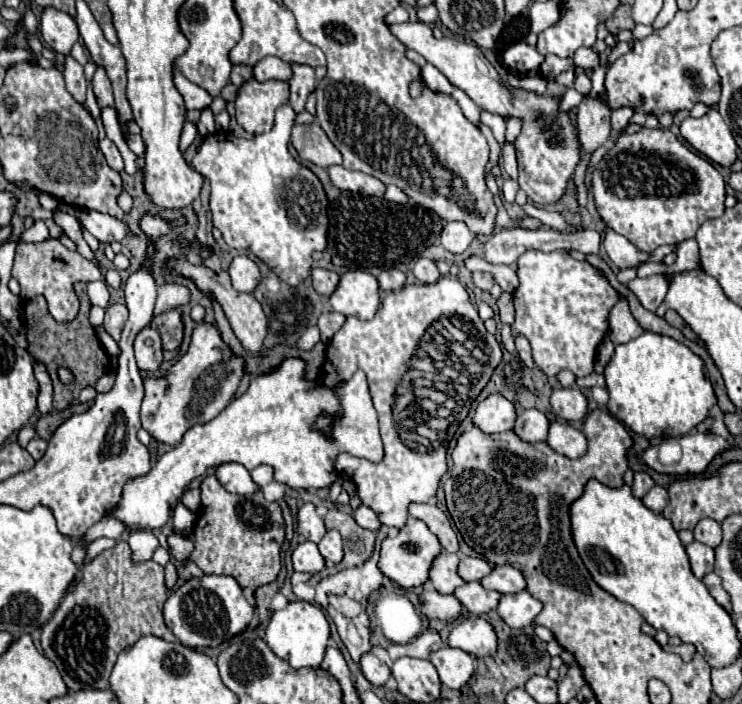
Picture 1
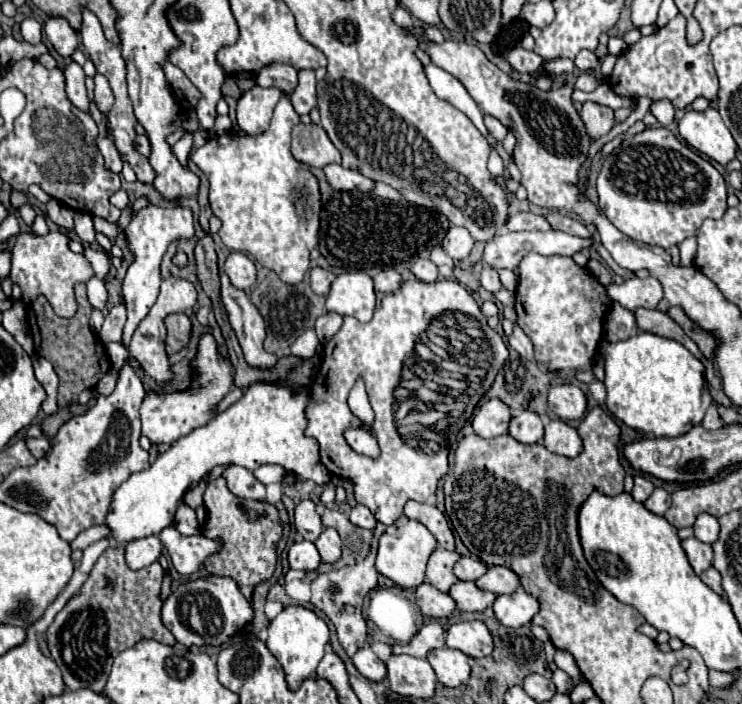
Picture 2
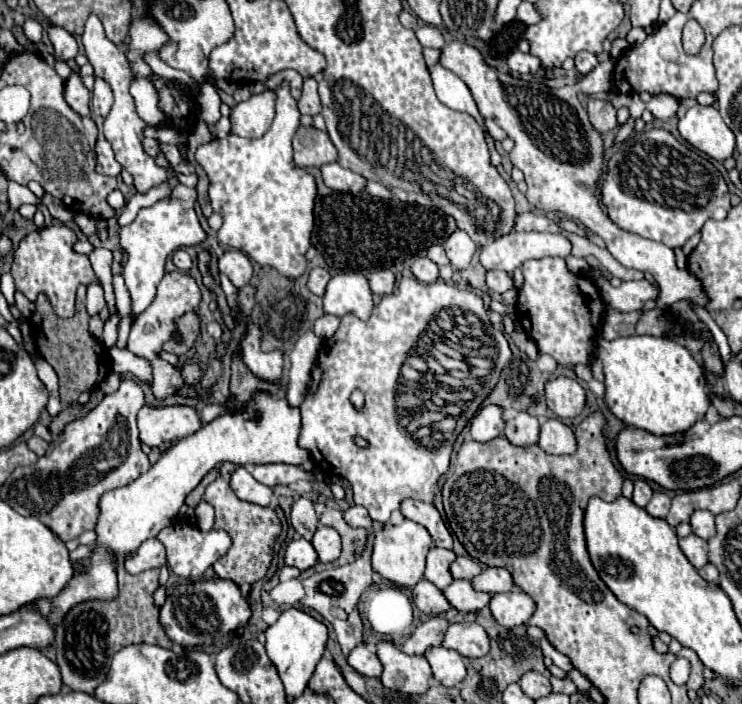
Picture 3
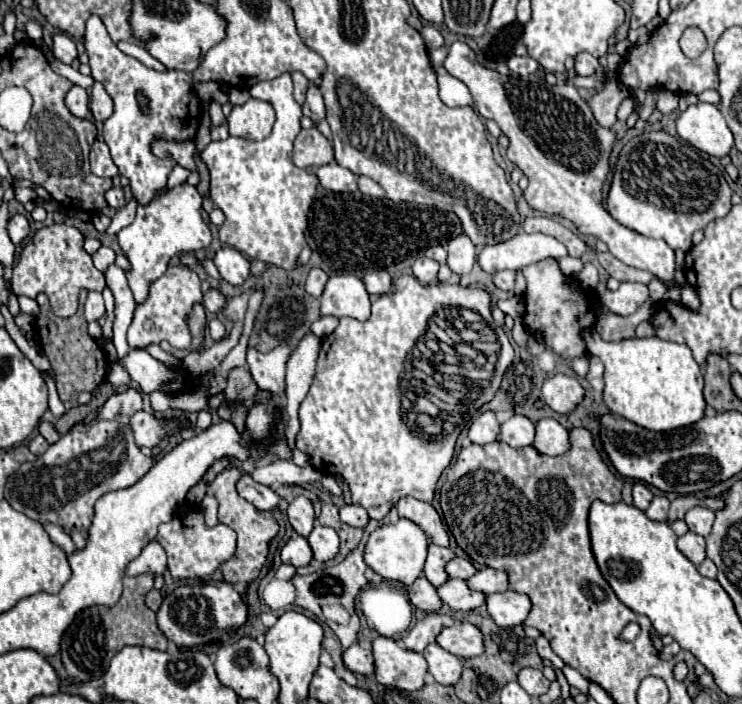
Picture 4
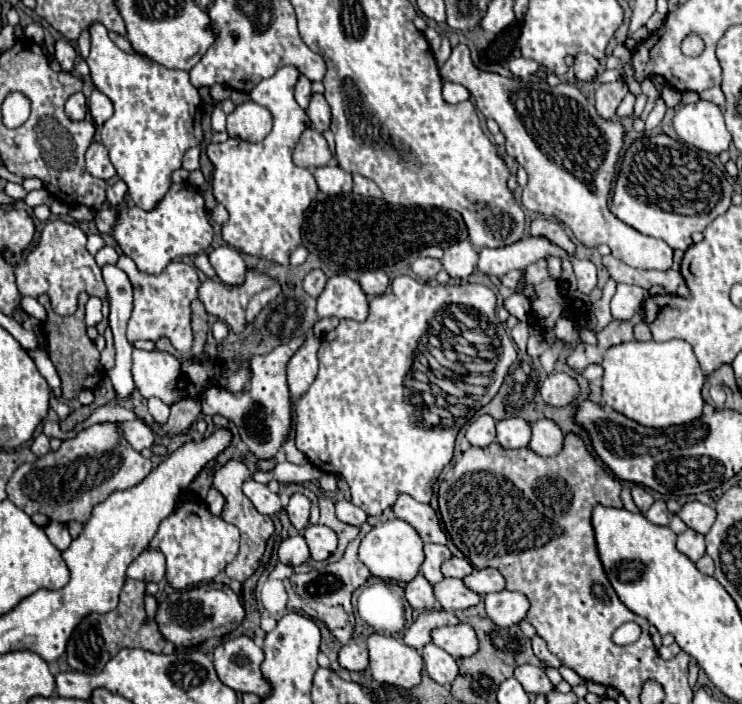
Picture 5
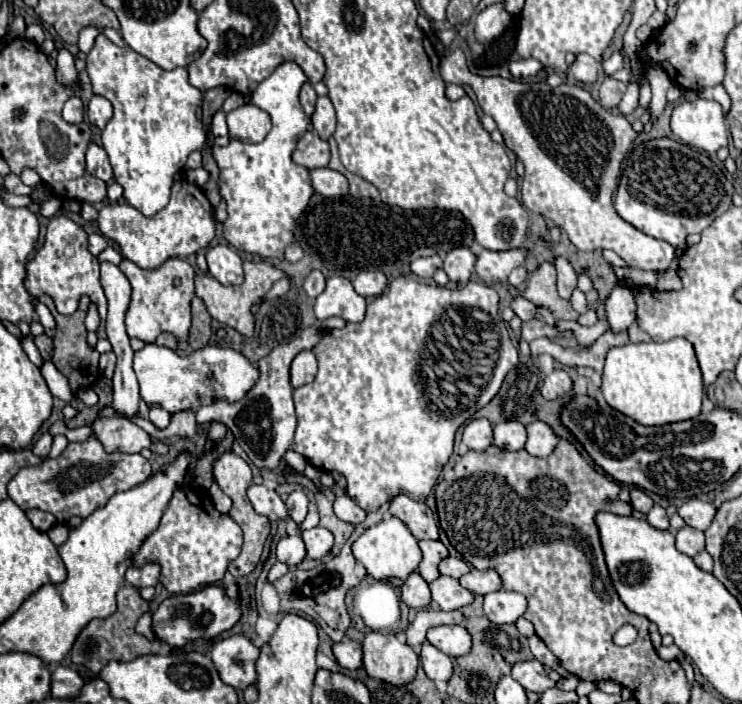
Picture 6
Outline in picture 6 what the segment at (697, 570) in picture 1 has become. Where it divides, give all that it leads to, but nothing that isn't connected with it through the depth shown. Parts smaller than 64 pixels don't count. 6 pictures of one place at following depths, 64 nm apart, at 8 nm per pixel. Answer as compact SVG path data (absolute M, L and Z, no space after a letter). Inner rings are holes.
M684 526L682 530L676 532L676 548L694 558L700 550L704 550L704 532Z

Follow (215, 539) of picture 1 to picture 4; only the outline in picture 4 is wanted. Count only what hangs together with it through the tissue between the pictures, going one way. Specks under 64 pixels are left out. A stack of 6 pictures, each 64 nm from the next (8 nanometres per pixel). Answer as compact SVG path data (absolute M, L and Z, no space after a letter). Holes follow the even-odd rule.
M226 468L210 484L210 492L218 500L218 520L222 524L230 526L232 530L236 530L236 534L238 534L236 552L234 552L234 556L228 562L220 564L220 572L224 576L224 580L230 582L230 584L236 584L236 582L246 582L248 584L248 582L252 582L252 580L258 578L262 566L266 564L270 540L278 534L280 526L278 526L276 518L272 516L272 512L256 510L256 506L252 506L250 502L246 502L244 498L238 496L238 492L236 492L236 480L238 478L240 478L240 470Z

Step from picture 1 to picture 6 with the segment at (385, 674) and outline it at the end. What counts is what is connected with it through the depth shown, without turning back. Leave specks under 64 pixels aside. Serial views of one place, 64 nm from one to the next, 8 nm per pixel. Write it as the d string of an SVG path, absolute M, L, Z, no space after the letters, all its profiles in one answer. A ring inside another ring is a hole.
M346 638L344 642L340 644L334 644L334 656L338 660L338 664L342 668L348 668L348 670L358 670L364 666L364 652L362 652L362 644L360 642L354 642L350 638Z

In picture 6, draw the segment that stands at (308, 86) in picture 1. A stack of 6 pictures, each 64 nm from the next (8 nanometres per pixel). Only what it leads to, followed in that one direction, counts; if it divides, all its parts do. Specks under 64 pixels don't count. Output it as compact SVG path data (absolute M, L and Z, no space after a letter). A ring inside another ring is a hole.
M318 96L316 106L314 106L314 114L312 114L312 126L320 134L320 138L324 138L324 140L328 140L334 134L336 118L334 118L334 106L328 96Z

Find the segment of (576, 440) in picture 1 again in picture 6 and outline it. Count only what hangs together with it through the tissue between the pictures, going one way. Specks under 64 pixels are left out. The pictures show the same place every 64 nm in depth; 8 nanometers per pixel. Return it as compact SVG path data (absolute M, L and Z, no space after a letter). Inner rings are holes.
M542 420L528 424L526 430L528 430L528 442L524 448L532 456L550 456L552 450L556 448L556 442L558 442L556 432Z

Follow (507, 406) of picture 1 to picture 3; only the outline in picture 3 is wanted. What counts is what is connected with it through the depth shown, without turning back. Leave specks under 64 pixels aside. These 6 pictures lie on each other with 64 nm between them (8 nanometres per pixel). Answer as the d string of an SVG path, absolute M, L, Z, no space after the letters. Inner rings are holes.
M488 404L478 410L478 414L472 418L472 438L478 442L494 440L496 436L502 436L504 432L504 418L502 408L496 404Z

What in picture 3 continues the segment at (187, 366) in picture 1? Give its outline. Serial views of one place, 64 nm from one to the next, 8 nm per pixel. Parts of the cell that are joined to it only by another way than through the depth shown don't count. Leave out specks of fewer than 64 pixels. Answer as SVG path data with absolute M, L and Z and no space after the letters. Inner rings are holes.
M190 404L174 406L142 406L138 412L140 440L148 446L170 444L194 434L202 426L200 412Z

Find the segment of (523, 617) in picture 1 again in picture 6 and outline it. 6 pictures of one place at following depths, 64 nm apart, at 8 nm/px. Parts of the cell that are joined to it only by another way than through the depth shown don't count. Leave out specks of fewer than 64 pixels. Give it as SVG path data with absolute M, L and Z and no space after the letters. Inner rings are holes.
M498 590L484 596L484 614L494 624L514 624L526 612L526 598L520 592Z

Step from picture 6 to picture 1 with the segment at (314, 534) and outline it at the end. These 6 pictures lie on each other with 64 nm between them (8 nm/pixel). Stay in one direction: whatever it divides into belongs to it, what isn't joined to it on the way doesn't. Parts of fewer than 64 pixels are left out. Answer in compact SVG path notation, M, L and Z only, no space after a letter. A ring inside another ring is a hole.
M328 530L326 536L318 542L318 550L320 550L320 554L324 556L324 560L328 560L328 562L332 562L332 564L342 562L344 550L342 550L340 532L338 532L338 530Z

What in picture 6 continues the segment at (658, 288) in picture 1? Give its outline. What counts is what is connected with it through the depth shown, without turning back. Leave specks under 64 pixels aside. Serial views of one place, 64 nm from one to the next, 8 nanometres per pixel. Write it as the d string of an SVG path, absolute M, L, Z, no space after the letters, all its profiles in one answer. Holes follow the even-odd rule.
M614 286L606 300L606 316L612 332L626 330L636 320L636 294L628 286Z

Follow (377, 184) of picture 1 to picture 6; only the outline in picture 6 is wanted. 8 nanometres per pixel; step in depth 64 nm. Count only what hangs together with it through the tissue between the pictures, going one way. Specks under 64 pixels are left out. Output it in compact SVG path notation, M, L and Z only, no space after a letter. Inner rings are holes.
M314 168L310 170L310 178L312 178L314 190L326 198L348 194L348 178L338 170Z

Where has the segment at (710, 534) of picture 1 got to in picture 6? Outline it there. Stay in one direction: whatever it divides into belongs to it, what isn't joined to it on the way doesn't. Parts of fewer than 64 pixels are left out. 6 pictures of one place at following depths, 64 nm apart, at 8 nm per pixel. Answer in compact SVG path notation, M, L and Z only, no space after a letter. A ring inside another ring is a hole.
M692 498L692 500L688 500L686 504L682 504L682 506L678 508L678 514L682 516L682 520L684 520L688 526L692 526L692 528L704 532L704 530L708 530L708 526L712 524L712 518L714 518L714 514L716 514L716 508L714 508L714 504L710 504L710 502L702 502L702 500Z

